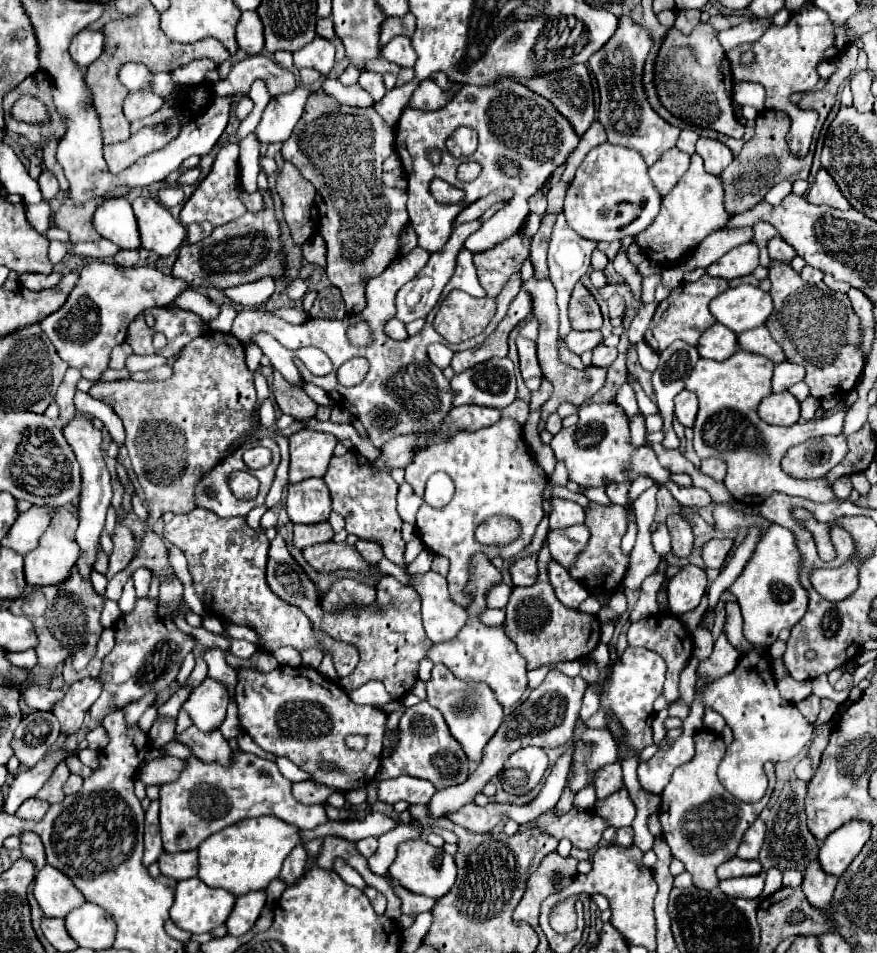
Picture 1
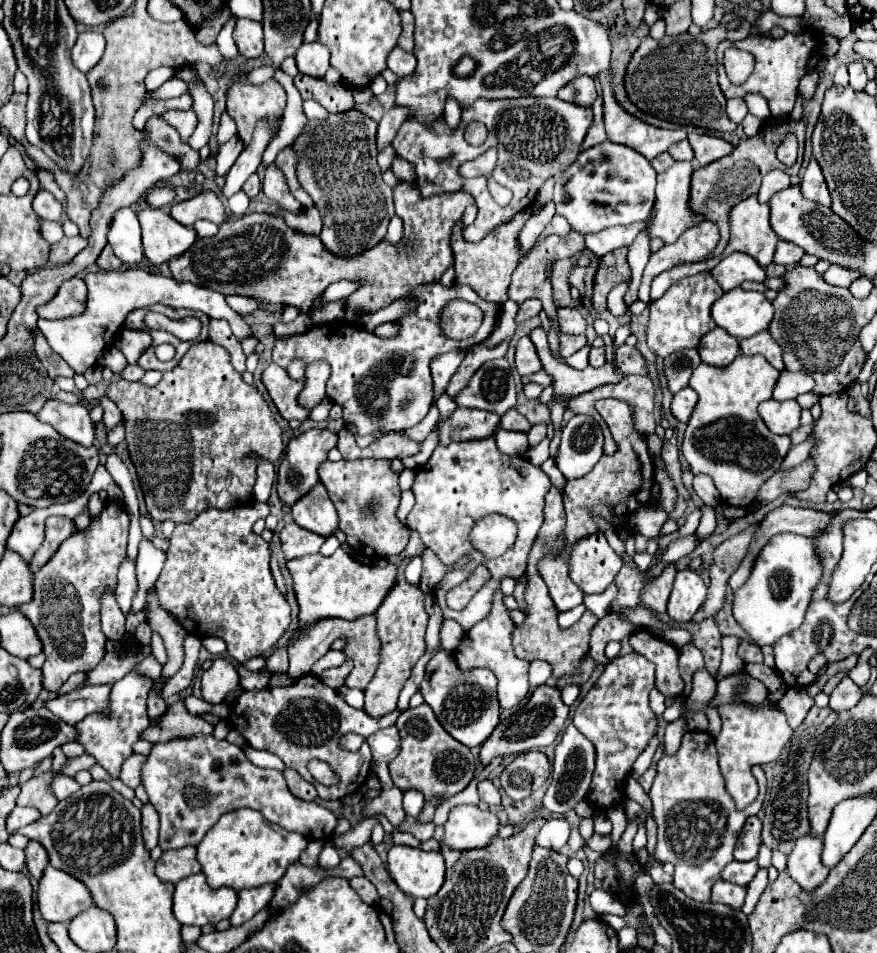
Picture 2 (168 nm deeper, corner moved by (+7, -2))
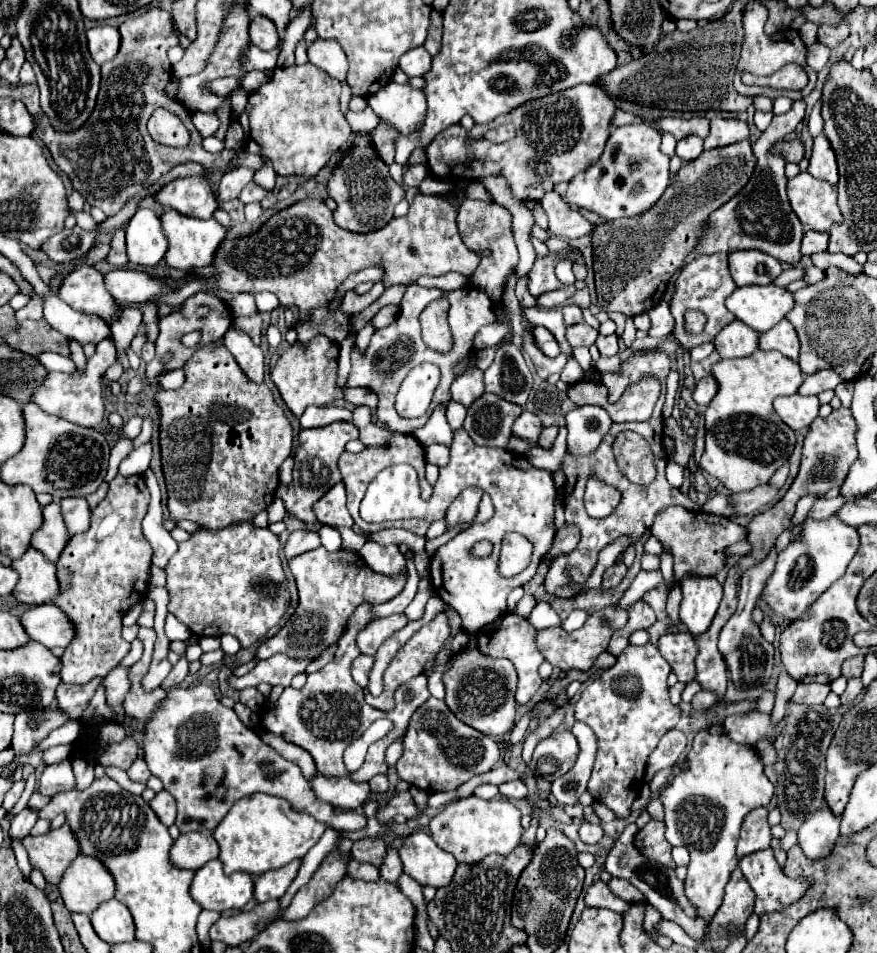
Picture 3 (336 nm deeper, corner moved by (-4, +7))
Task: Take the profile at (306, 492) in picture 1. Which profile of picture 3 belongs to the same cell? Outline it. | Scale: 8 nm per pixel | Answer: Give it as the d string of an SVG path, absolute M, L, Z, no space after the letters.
M337 483L331 487L317 503L315 503L315 515L321 523L331 527L353 527L353 517L349 515L345 507L345 485Z

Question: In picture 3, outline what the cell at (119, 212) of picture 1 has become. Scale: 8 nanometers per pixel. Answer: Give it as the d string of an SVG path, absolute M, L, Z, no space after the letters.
M139 209L127 225L127 257L133 265L155 267L167 253L161 219L151 209Z

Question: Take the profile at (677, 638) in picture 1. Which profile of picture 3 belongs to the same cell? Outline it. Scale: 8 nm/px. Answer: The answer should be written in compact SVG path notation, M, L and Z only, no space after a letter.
M687 631L681 633L669 633L659 639L659 651L665 657L665 661L671 665L673 673L681 683L689 683L695 679L695 657L697 657L697 645L695 637Z

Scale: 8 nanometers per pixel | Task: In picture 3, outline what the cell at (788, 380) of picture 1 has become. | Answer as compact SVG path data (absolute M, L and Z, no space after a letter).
M827 369L827 371L817 371L813 375L807 375L803 385L799 387L799 395L819 395L821 391L827 391L827 389L835 389L839 383L843 383L843 379Z

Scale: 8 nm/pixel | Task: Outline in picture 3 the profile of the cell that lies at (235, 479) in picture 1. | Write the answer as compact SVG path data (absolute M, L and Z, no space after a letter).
M221 341L197 349L185 365L183 387L177 391L161 389L155 399L161 409L161 459L171 519L189 519L207 529L225 529L229 523L249 521L269 507L279 487L279 467L291 455L293 429L269 387L249 383Z

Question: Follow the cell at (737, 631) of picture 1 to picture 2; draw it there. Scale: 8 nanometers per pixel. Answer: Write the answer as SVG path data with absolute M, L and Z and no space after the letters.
M740 640L737 653L746 664L748 662L762 662L762 658L764 658L760 646L756 646L756 644L748 642L748 640Z

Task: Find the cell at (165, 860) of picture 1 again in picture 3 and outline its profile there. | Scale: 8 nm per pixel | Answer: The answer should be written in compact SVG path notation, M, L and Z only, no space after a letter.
M191 831L179 835L171 847L171 859L181 869L197 871L211 859L219 857L219 845L211 831Z

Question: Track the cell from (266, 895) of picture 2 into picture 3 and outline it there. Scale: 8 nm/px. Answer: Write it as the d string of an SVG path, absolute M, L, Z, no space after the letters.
M295 859L281 869L265 871L263 875L255 877L255 899L259 903L269 899L281 899L287 887L291 885L291 881L297 877L299 867L301 867L301 859Z

